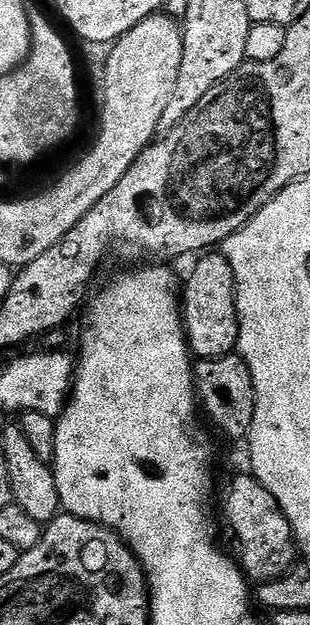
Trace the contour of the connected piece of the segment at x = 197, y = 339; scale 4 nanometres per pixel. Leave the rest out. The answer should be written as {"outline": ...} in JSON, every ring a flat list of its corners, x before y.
{"outline":[[216,250,201,255,196,262,188,281,182,284,184,339,188,341,189,353,196,360,231,356,237,351,236,343,240,337,234,270,228,259]]}

